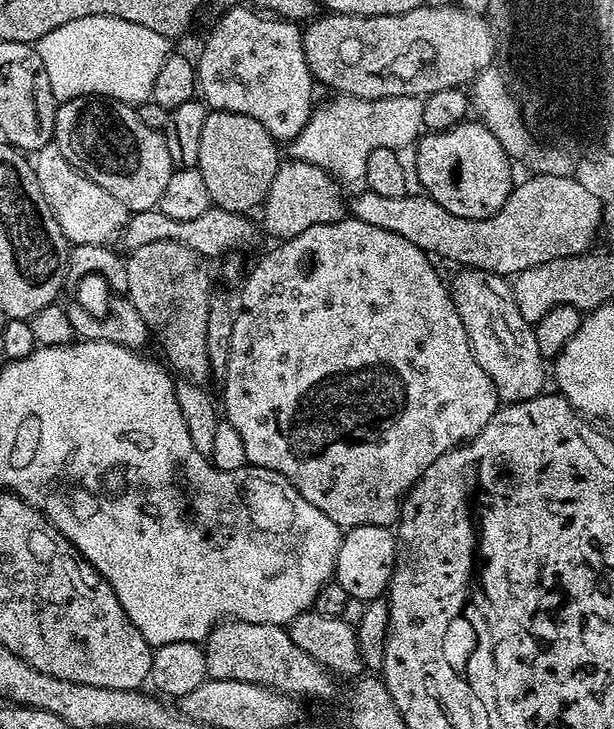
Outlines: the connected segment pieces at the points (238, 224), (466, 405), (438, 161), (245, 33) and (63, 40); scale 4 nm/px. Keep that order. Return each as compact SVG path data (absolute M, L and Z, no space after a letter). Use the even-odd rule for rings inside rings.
M159 206L150 210L131 213L128 217L128 225L124 227L122 241L125 249L141 248L150 246L150 242L173 240L179 244L185 244L195 250L198 255L211 258L211 256L227 257L235 248L248 248L256 240L256 228L248 221L249 217L242 212L222 210L215 206L208 208L198 218L189 220L175 220L167 214L162 214Z
M345 218L310 226L310 230L302 230L302 234L275 246L277 248L270 249L253 266L240 292L234 334L230 338L230 362L222 378L222 412L226 423L234 426L234 430L238 430L238 435L242 437L242 446L246 449L246 458L251 467L282 474L296 487L298 494L310 502L310 506L318 506L318 510L322 510L322 514L326 514L326 518L330 518L330 522L334 522L341 530L371 524L383 528L395 525L400 505L408 491L424 477L424 472L431 464L442 458L442 454L473 440L482 431L486 422L494 418L497 408L501 407L500 395L494 390L494 382L490 382L490 374L486 374L486 370L482 370L474 358L462 318L458 318L458 310L452 301L449 285L440 281L429 253L414 246L414 242L406 242L406 238L384 230L382 226Z
M465 122L454 126L453 128L446 128L443 130L432 130L427 134L421 135L418 143L415 145L414 153L416 152L416 172L414 168L414 176L420 179L420 184L425 193L432 197L434 202L438 202L446 210L450 210L450 214L454 214L458 218L474 218L475 220L481 220L486 218L490 214L494 214L498 209L503 206L506 202L506 198L512 192L514 187L514 179L512 180L512 164L513 161L510 159L508 151L502 146L502 142L498 142L498 138L488 129L484 123Z
M247 6L227 9L221 16L224 17L213 26L198 59L198 88L204 103L217 112L246 114L246 118L262 122L277 142L291 142L295 136L302 134L314 111L314 81L306 62L301 29L291 20L281 20Z
M95 16L78 18L78 22L66 22L66 26L50 30L50 34L38 41L38 51L56 101L103 96L139 106L151 97L154 78L158 78L158 70L162 70L162 62L166 62L170 54L168 44L169 37L154 34L154 30L146 30L146 26Z

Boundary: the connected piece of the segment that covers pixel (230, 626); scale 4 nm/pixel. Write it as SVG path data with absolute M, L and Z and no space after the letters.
M228 618L212 629L202 647L205 670L211 679L241 680L274 688L277 692L290 692L297 698L328 696L332 692L333 673L314 662L306 650L294 646L287 627Z

